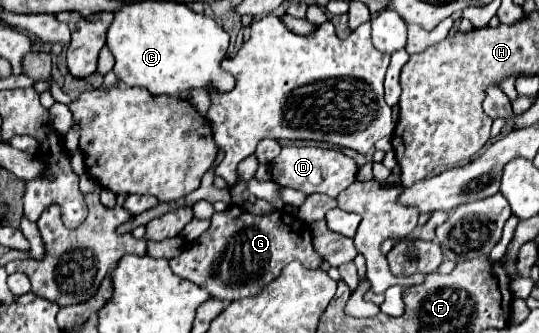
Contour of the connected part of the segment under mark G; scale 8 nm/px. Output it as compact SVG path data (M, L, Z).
M230 205L224 213L212 215L212 225L200 239L170 259L172 271L206 289L214 299L232 303L244 297L254 297L274 277L280 275L284 265L300 261L308 269L318 269L324 261L312 247L312 231L302 219L286 211L272 211L272 215L246 213L242 207Z

